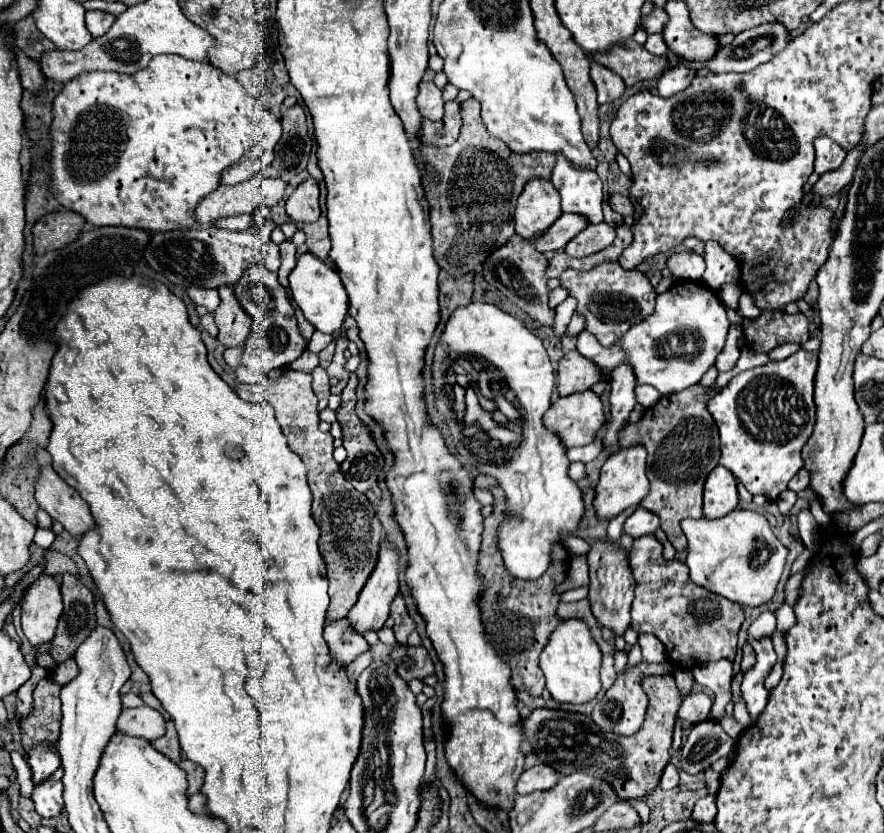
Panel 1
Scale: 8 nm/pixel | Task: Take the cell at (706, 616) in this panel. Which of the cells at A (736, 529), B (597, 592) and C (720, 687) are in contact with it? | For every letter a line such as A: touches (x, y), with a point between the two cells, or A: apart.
A: touches (709, 590)
B: touches (633, 588)
C: touches (712, 661)

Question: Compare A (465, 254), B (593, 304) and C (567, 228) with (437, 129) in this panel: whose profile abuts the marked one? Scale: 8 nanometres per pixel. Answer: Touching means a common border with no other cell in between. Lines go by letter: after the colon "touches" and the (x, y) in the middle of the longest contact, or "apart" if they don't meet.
A: touches (458, 133)
B: apart
C: apart

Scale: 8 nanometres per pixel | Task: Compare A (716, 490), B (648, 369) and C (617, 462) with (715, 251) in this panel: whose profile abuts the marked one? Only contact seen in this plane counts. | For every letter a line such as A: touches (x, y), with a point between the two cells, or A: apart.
A: apart
B: touches (709, 286)
C: apart

